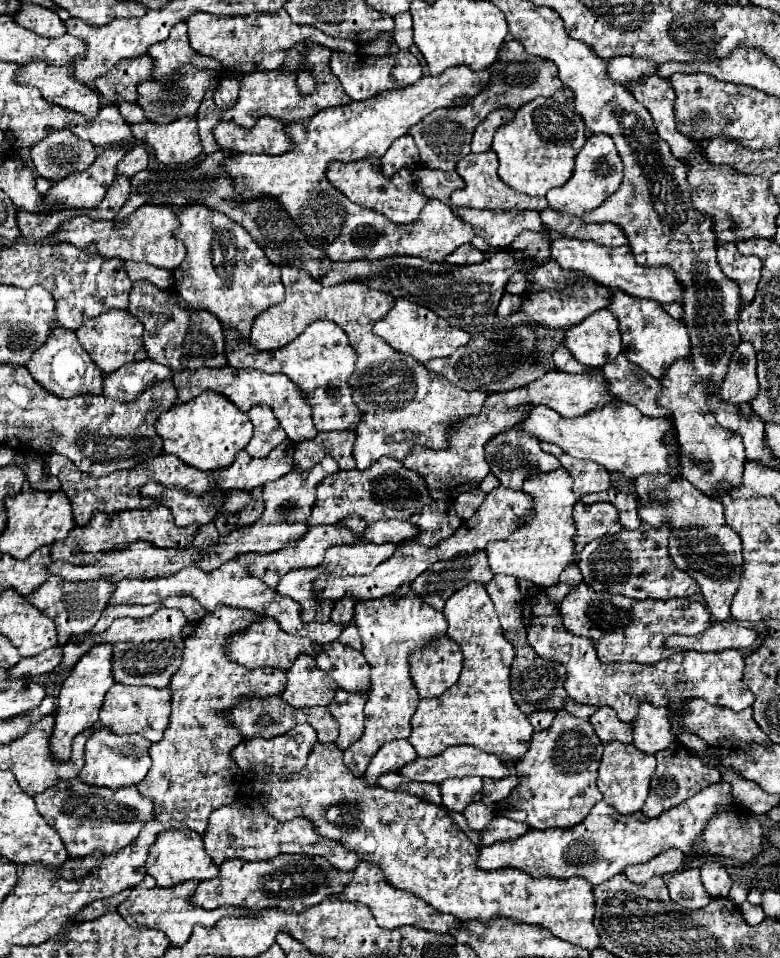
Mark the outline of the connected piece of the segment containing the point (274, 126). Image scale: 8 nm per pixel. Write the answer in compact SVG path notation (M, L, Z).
M264 116L254 128L246 130L234 122L220 122L214 128L218 144L232 152L254 152L254 154L282 154L290 148L290 138L284 132L284 122Z

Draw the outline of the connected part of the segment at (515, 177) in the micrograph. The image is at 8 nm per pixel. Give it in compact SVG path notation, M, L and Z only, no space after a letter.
M534 98L532 102L528 102L526 106L522 106L516 112L516 118L510 124L504 124L502 128L498 128L498 132L494 134L494 142L492 142L492 150L498 156L498 176L504 180L504 184L508 184L512 190L520 192L520 194L528 194L528 196L546 196L548 190L564 186L574 170L574 158L580 152L582 144L586 142L586 126L582 122L582 116L578 116L572 108L572 102L560 102L558 98Z

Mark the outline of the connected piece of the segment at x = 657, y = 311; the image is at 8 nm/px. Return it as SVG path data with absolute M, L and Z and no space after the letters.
M612 292L612 304L608 308L620 322L622 330L622 354L648 372L654 378L664 376L666 368L690 354L690 340L688 330L680 320L674 320L670 314L662 310L662 306L654 300L638 300L624 292Z

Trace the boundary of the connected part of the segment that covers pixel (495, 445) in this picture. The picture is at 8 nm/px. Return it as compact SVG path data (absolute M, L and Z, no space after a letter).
M506 430L486 444L486 460L490 464L490 470L500 480L500 484L504 488L520 490L522 482L528 478L530 470L544 470L546 468L546 472L550 472L548 468L556 470L560 466L558 458L542 452L539 445L539 441L534 440L534 436L526 436L526 432L514 432L514 430Z

